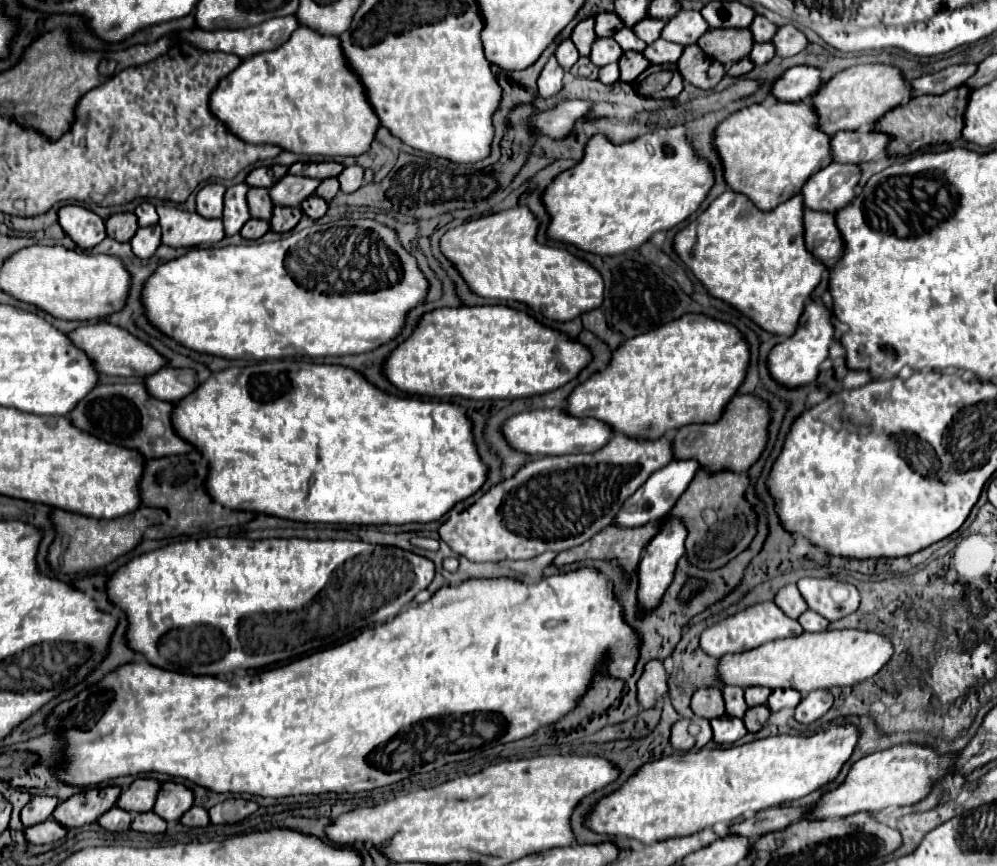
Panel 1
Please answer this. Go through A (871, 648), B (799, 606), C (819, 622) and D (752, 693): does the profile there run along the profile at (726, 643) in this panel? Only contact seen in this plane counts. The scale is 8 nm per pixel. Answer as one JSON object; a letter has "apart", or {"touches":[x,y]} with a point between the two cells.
{"A":{"touches":[761,645]},"B":{"touches":[783,611]},"C":{"touches":[800,624]},"D":"apart"}

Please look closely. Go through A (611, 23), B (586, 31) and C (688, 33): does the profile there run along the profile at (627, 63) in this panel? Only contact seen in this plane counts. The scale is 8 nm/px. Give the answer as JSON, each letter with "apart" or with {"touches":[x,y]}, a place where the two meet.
{"A":"apart","B":"apart","C":"apart"}

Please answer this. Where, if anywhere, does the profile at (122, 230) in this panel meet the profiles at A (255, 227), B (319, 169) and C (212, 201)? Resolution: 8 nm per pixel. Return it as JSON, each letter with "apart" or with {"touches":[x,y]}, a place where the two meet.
{"A":"apart","B":"apart","C":"apart"}

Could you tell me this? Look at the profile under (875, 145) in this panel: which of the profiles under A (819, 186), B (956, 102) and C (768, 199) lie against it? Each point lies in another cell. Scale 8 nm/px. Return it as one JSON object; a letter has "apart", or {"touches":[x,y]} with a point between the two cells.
{"A":{"touches":[845,163]},"B":{"touches":[886,135]},"C":{"touches":[829,150]}}

